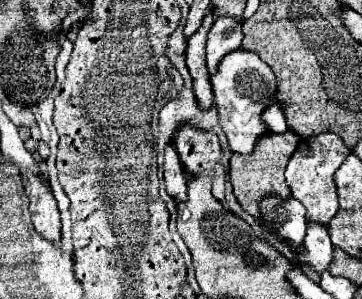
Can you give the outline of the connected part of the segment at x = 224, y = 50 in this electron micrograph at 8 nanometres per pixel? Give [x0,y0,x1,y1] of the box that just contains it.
[206,18,242,74]

